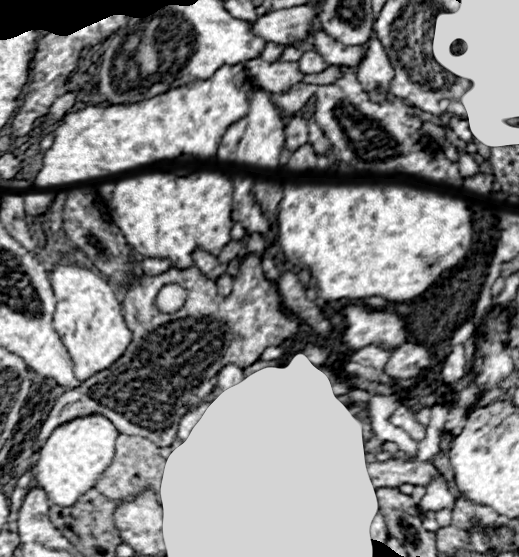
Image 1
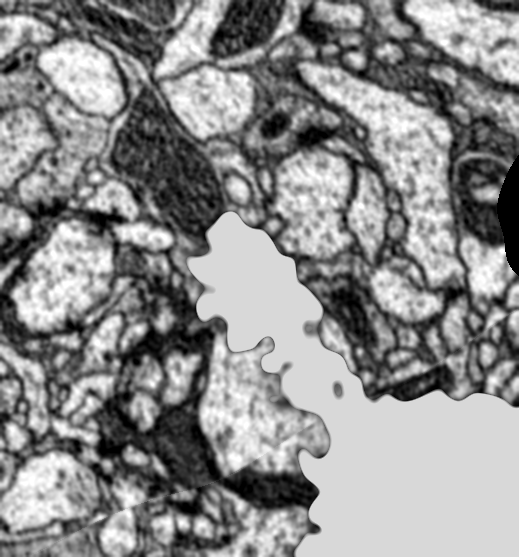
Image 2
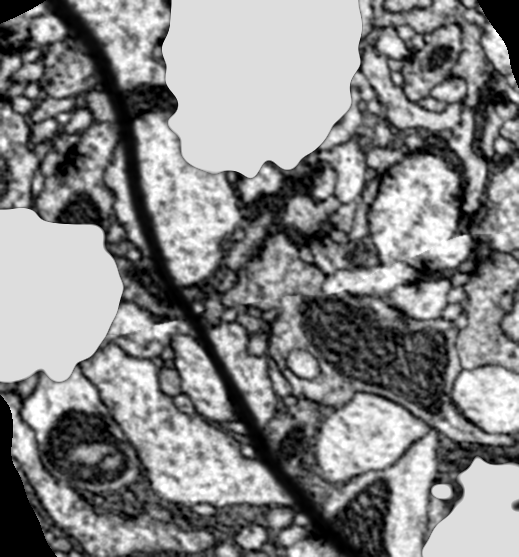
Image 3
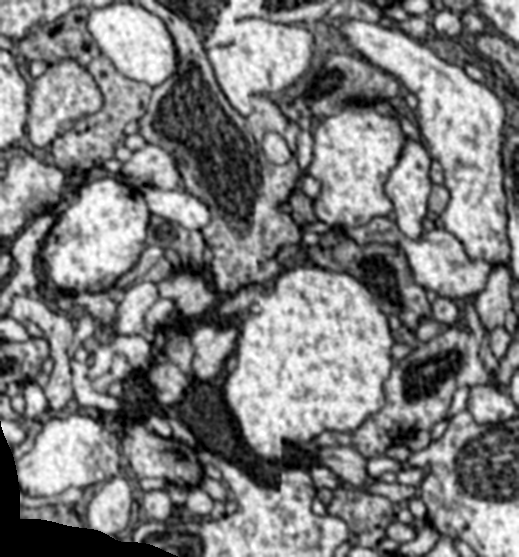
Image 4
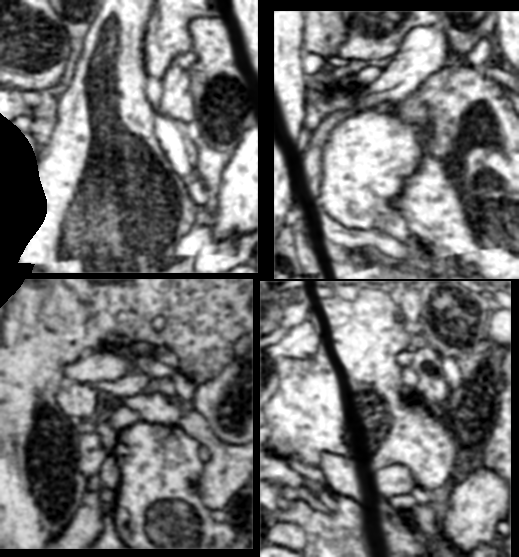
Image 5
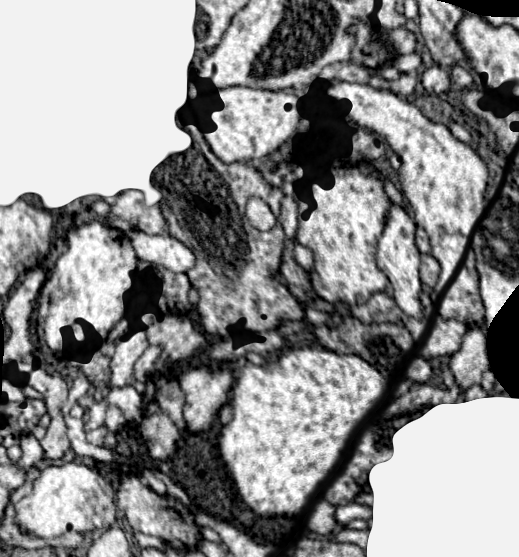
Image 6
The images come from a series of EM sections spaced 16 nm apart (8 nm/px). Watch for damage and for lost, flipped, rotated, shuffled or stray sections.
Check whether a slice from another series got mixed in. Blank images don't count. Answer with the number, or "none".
5

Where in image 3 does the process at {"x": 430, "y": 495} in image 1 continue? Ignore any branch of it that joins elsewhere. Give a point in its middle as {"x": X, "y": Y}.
{"x": 389, "y": 45}

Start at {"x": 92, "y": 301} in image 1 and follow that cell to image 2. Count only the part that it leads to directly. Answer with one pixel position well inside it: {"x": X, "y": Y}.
{"x": 207, "y": 103}

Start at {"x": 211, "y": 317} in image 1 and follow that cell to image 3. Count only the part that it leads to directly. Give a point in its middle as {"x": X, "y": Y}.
{"x": 371, "y": 348}

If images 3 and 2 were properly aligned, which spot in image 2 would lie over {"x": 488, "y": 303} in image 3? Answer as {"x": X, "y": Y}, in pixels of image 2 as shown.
{"x": 62, "y": 170}

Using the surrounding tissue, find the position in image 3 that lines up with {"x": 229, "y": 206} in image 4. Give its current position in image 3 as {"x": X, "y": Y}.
{"x": 329, "y": 306}

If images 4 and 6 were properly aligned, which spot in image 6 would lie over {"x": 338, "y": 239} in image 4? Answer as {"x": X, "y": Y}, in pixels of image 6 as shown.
{"x": 344, "y": 320}

